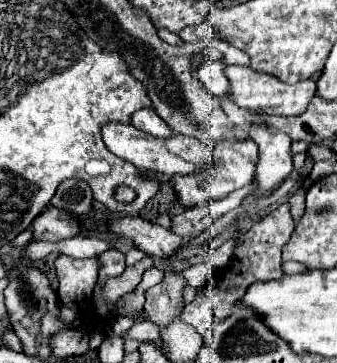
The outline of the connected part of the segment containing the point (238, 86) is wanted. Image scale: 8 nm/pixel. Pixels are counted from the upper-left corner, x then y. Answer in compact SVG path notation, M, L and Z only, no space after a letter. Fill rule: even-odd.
M227 66L225 74L231 82L231 100L241 108L259 108L265 114L273 116L299 116L307 110L307 104L315 96L317 84L313 80L301 80L297 84L279 82L271 74L255 72L249 66Z

